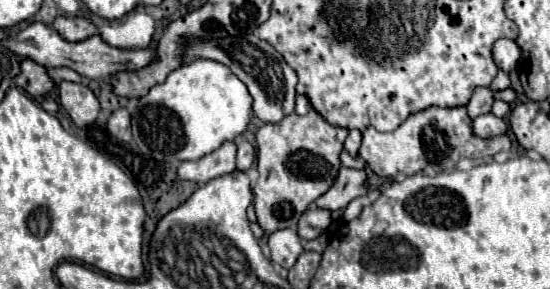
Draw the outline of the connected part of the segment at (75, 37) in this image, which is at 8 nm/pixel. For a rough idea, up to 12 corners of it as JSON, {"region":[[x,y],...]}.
{"region":[[57,16],[53,28],[67,42],[99,30],[83,16]]}

